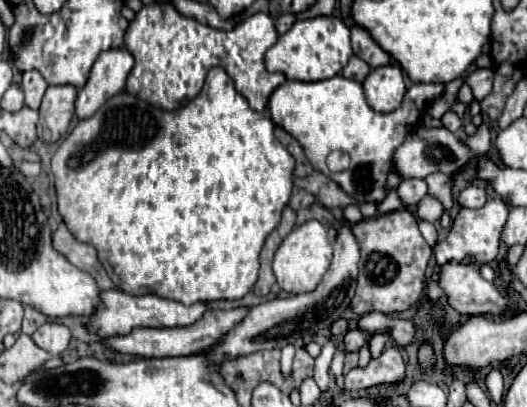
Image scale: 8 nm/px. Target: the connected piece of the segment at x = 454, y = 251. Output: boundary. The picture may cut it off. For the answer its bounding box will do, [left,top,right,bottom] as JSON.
[434,199,508,264]

